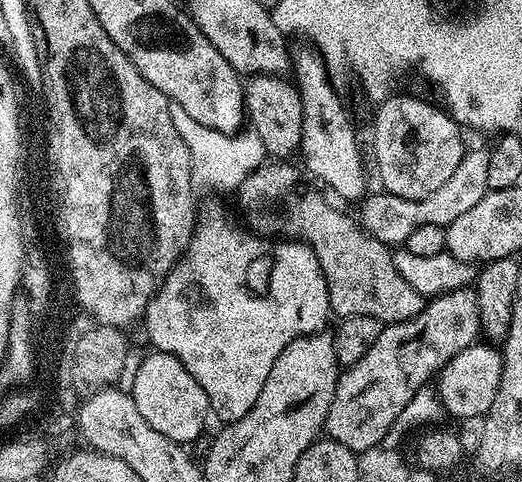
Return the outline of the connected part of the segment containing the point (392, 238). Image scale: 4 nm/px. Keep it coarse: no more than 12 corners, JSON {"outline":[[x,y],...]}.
{"outline":[[466,150],[430,195],[370,194],[359,223],[386,245],[446,228],[489,190],[488,150]]}

